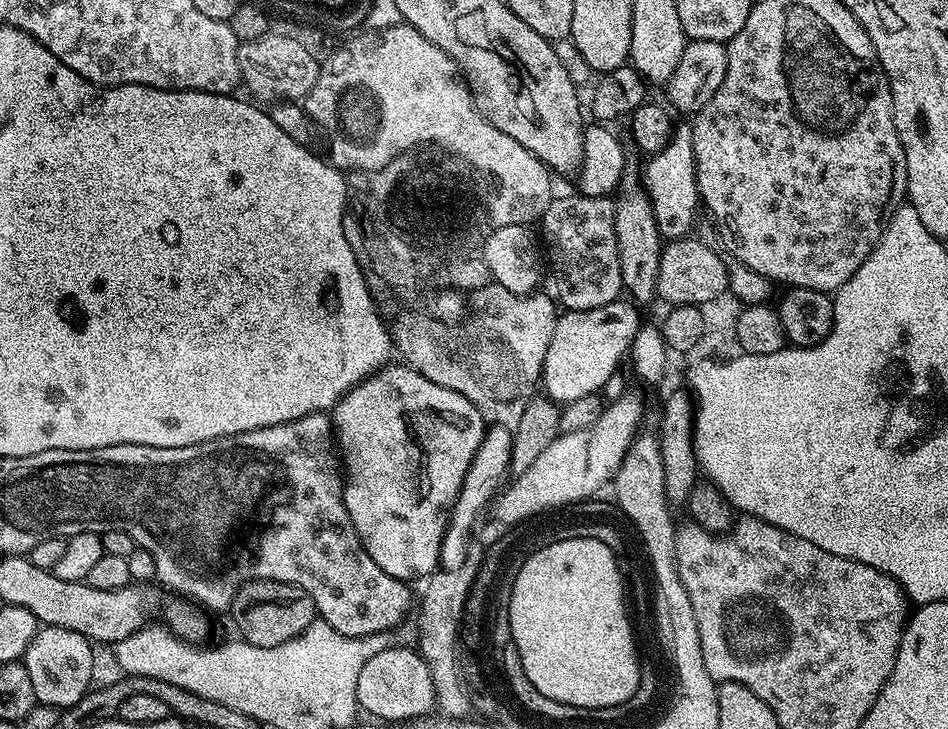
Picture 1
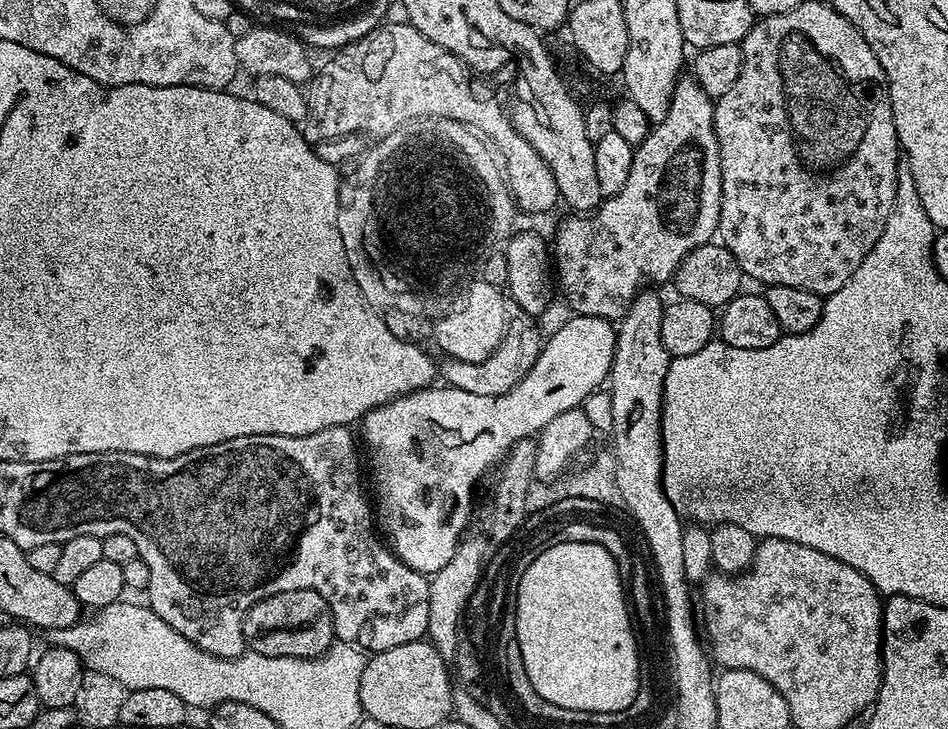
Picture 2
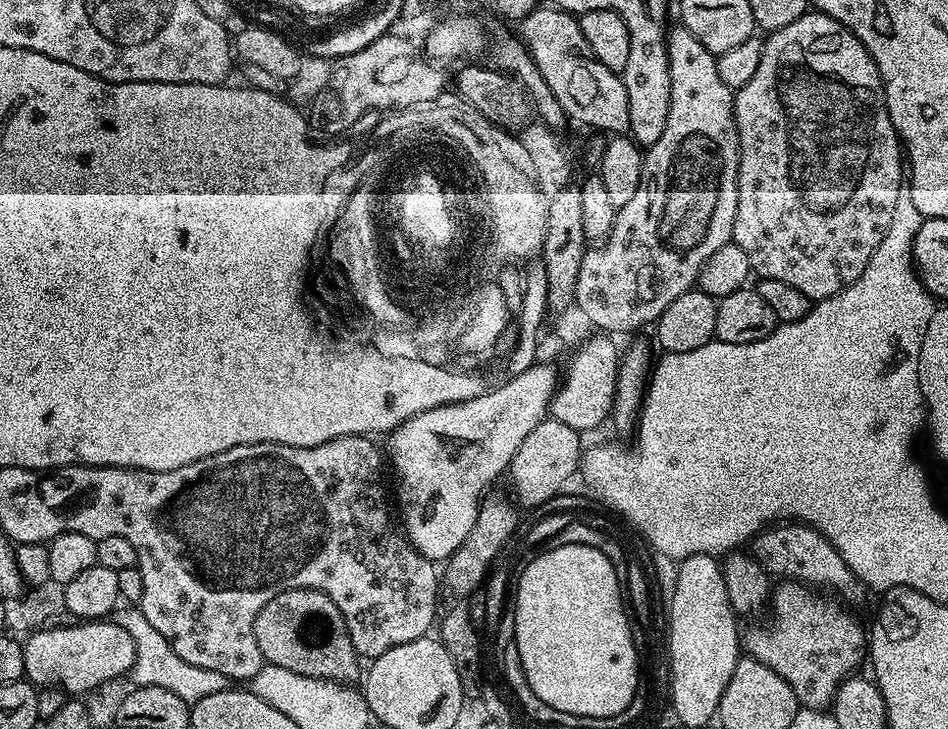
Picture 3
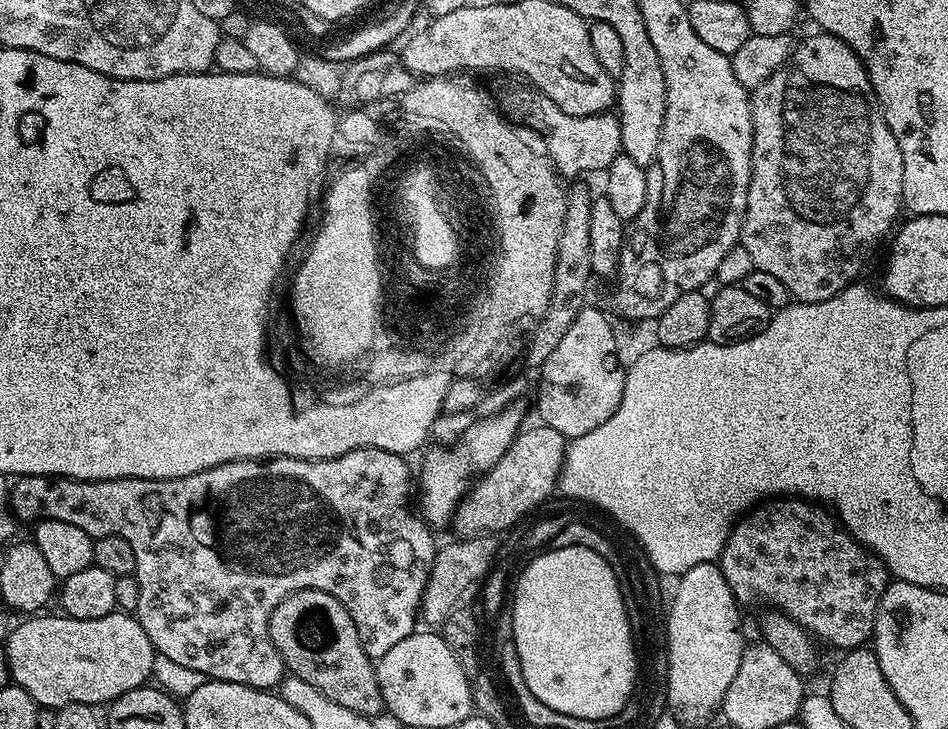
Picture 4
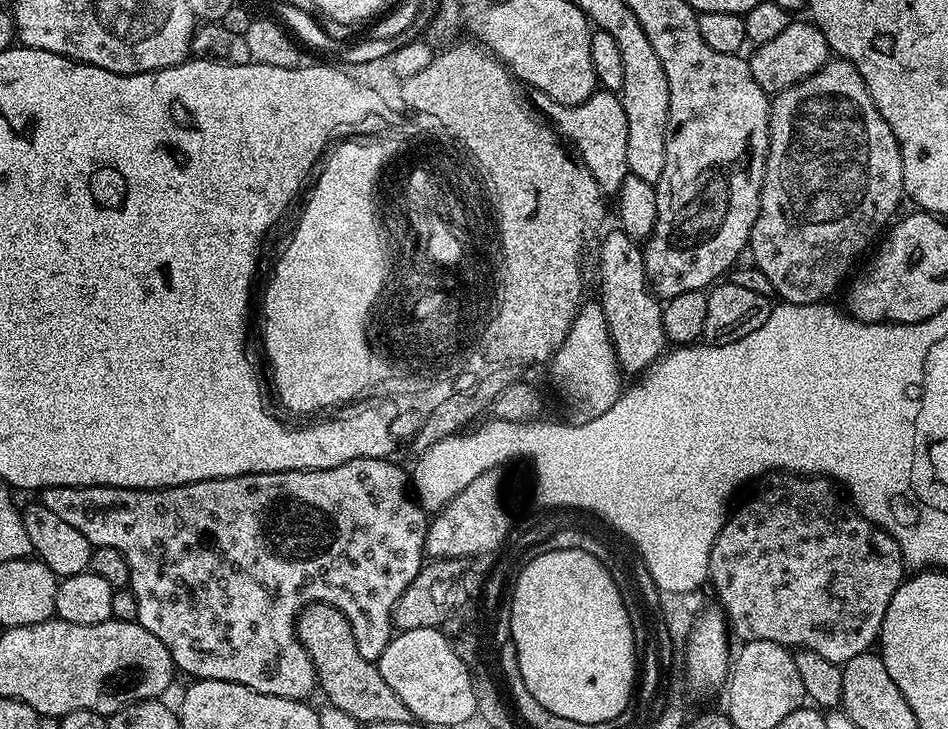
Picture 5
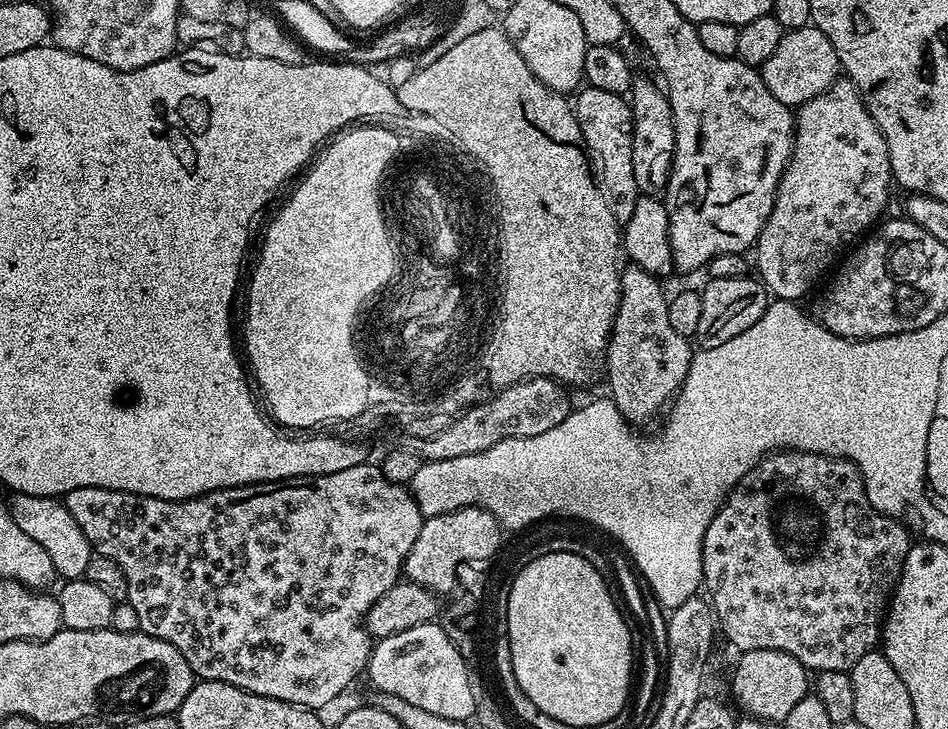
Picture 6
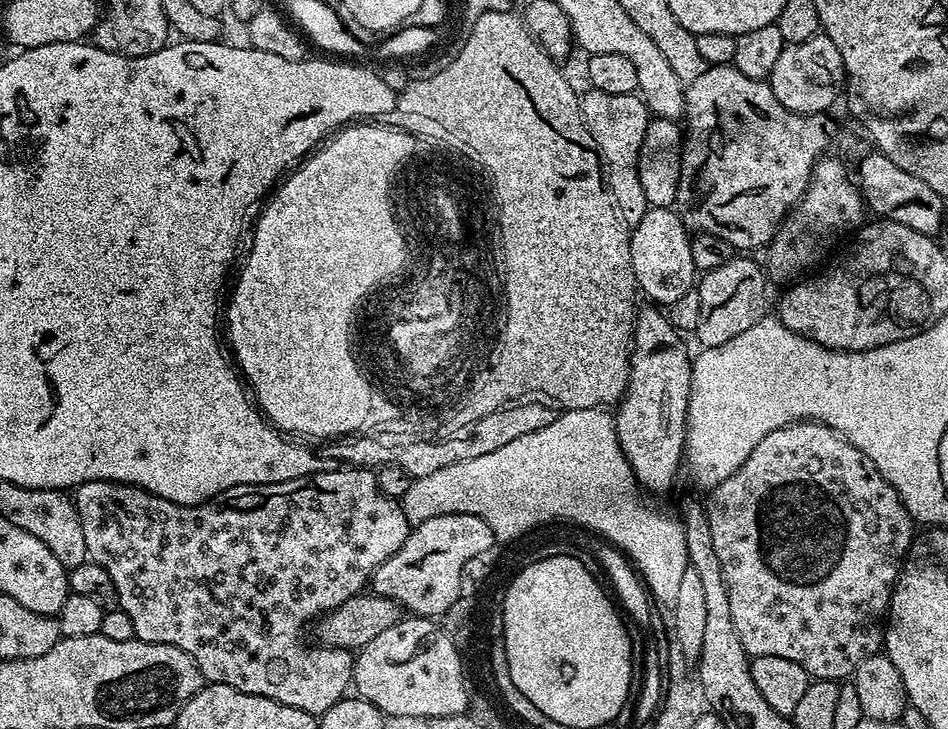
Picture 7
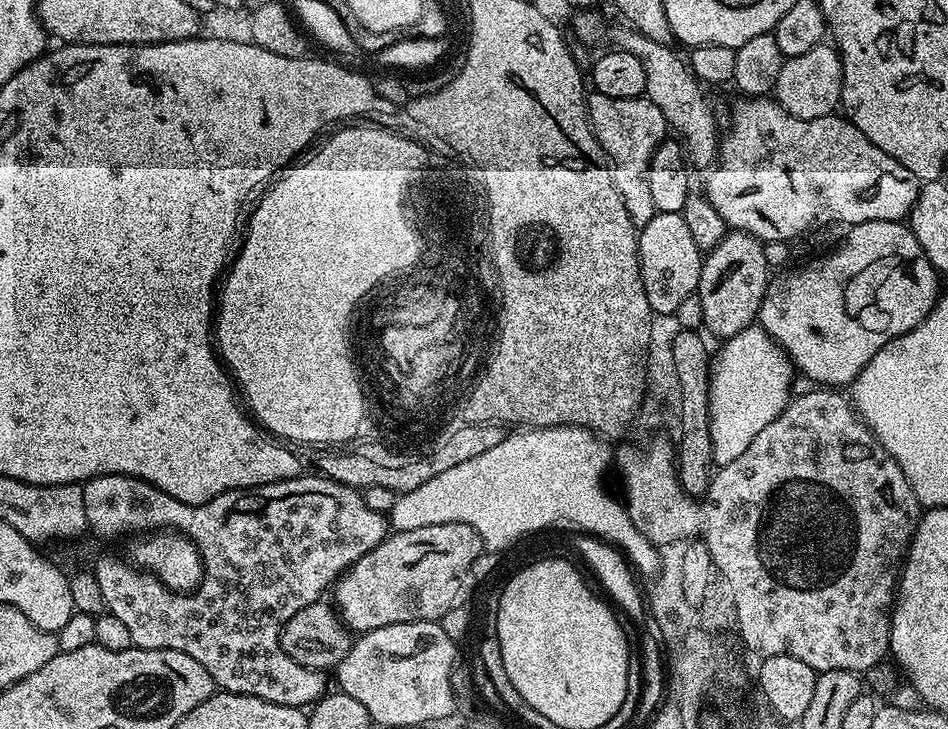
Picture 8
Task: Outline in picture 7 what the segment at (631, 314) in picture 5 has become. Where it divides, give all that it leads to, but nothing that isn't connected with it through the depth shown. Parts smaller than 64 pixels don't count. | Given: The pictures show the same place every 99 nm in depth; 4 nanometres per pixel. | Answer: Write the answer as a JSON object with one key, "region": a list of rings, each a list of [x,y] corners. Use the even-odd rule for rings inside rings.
{"region":[[[647,306],[641,307],[636,314],[636,321],[632,327],[632,354],[628,366],[628,388],[624,392],[619,404],[614,408],[614,419],[616,421],[616,433],[618,434],[618,446],[622,446],[622,454],[626,458],[626,462],[630,462],[632,472],[636,476],[636,482],[641,489],[648,488],[668,488],[672,484],[672,479],[676,476],[676,471],[682,468],[682,461],[686,456],[686,429],[688,427],[688,399],[690,398],[690,382],[692,381],[692,362],[693,357],[688,356],[688,348],[683,344],[681,333],[668,320],[667,315],[659,307]]]}

